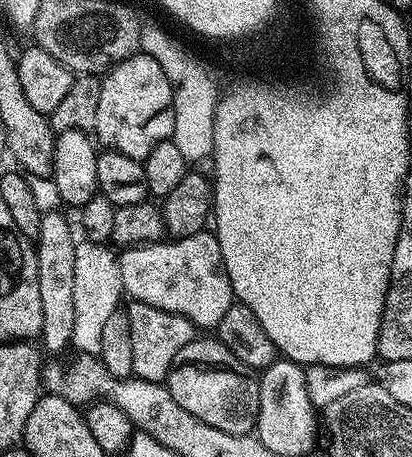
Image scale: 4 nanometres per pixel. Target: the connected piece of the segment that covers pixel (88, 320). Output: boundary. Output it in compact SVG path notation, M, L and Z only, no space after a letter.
M90 239L78 241L74 261L74 327L72 330L72 347L76 351L100 355L100 340L104 325L111 318L114 310L119 307L121 302L119 298L123 293L122 268L118 253L112 247L95 243Z

